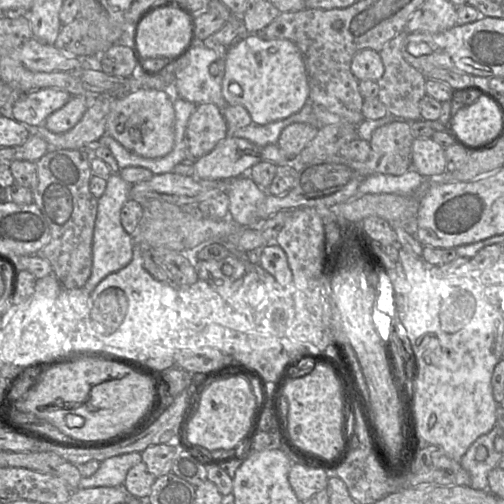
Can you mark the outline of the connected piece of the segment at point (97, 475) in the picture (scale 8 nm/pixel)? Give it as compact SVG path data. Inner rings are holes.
M132 452L100 462L99 469L90 477L82 477L79 488L122 487L130 468L142 461L141 453Z

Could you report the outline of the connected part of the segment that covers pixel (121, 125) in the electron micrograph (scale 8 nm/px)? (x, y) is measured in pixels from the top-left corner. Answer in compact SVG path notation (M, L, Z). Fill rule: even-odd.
M141 88L117 97L107 116L107 134L127 150L144 158L161 158L170 153L175 139L174 98L171 91Z

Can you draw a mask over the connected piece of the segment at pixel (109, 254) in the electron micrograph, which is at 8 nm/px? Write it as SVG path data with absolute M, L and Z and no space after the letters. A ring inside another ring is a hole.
M112 173L107 179L103 195L97 199L97 215L92 242L92 270L84 288L91 293L109 274L127 266L133 257L134 237L127 233L121 224L121 209L130 199L130 187L118 173Z

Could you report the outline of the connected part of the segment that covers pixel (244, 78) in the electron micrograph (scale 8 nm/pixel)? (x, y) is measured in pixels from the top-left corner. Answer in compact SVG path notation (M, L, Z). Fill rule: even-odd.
M250 35L227 48L222 93L229 105L242 105L249 112L252 122L265 125L283 120L299 112L309 102L309 84L305 63L299 48L290 40L264 40Z

